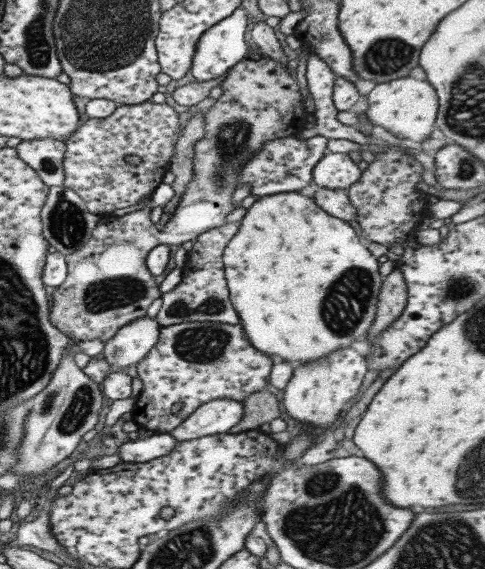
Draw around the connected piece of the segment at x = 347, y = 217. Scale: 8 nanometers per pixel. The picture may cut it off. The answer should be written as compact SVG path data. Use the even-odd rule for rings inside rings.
M319 186L319 190L313 196L315 203L332 217L349 222L356 221L357 209L348 198L346 189L331 189Z

